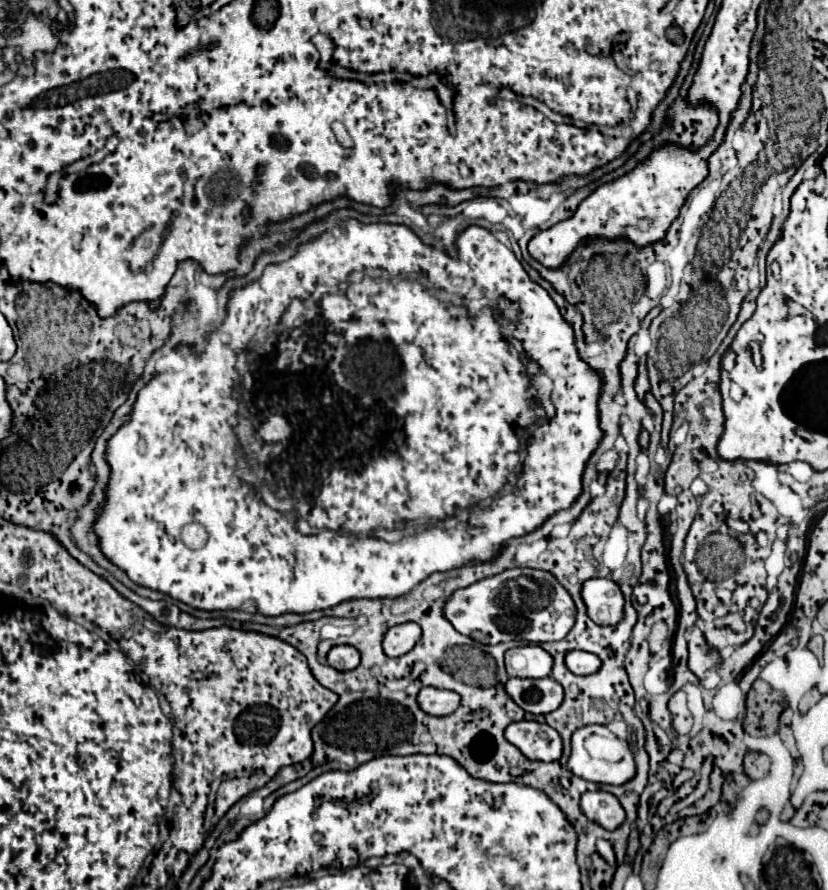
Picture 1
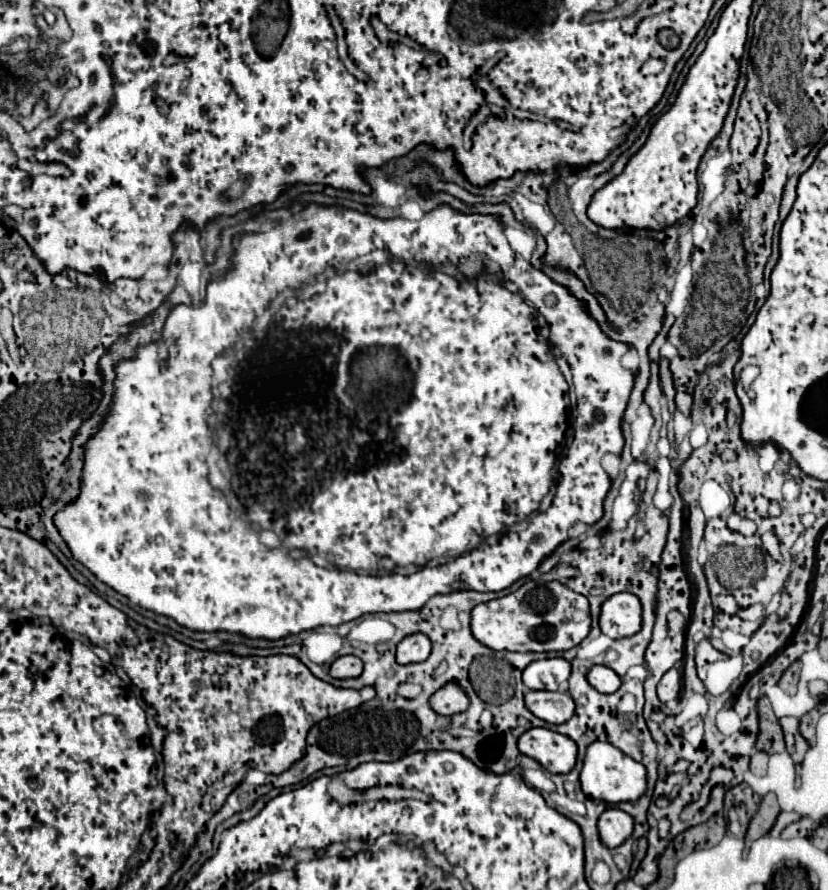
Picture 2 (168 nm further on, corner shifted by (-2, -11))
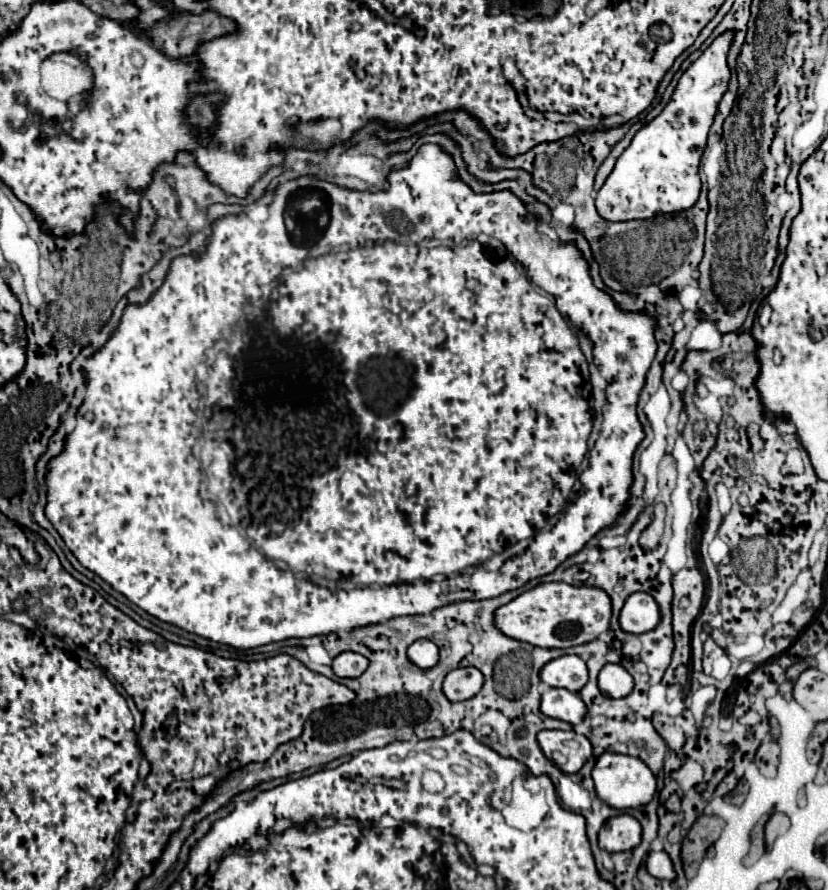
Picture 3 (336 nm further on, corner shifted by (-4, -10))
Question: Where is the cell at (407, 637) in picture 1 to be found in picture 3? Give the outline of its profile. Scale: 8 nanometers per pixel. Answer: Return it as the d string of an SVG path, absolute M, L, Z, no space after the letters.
M417 640L407 650L409 660L419 668L431 668L439 662L439 648L431 640Z

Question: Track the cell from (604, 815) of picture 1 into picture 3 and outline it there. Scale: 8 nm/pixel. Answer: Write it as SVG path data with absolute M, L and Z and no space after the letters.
M629 814L609 818L599 832L599 848L609 854L633 850L639 844L641 844L641 824Z

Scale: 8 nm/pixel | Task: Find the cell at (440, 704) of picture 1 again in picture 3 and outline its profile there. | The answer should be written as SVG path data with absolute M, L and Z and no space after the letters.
M467 666L451 670L443 682L443 692L451 702L461 702L473 698L483 686L483 672Z

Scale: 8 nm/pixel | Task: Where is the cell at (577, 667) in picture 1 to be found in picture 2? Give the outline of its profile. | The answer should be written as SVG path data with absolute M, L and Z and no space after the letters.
M593 665L587 673L587 681L601 693L613 693L621 685L619 675L605 665Z

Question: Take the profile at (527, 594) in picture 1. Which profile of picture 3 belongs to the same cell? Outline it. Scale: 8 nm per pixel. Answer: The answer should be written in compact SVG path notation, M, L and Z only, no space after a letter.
M565 582L539 584L495 612L495 626L515 638L541 648L569 648L587 644L609 630L611 598L595 586L569 586Z

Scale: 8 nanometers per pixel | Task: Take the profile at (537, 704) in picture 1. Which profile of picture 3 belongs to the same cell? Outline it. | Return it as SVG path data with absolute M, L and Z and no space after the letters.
M551 688L541 696L541 712L551 718L565 720L573 726L581 724L587 716L587 706L577 692L563 688Z

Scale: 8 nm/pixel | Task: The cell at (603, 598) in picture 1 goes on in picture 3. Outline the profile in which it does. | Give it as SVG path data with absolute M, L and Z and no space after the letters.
M635 592L627 598L621 610L621 628L631 634L643 634L653 630L661 622L659 604L647 592Z

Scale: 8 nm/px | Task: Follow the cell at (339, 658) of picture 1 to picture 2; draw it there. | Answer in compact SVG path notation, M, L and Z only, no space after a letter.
M345 655L333 661L331 665L331 677L335 679L349 679L349 677L359 677L363 671L363 661L355 655Z

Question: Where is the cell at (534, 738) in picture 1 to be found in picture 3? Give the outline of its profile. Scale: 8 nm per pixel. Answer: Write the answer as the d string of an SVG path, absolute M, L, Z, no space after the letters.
M541 730L537 734L539 746L545 752L547 758L551 758L553 752L561 752L567 758L567 764L561 768L571 772L579 772L581 766L593 756L593 746L587 740L587 736L577 732L563 732L563 730Z

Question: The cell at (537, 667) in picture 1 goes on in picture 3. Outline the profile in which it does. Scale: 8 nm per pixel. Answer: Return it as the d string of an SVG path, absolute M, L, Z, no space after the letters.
M561 656L541 670L541 680L555 688L579 692L589 678L587 664L581 656Z

